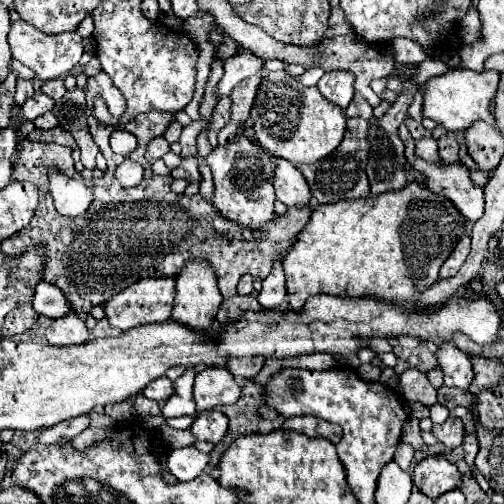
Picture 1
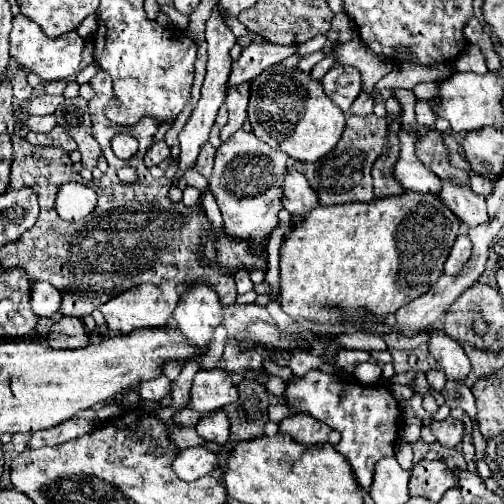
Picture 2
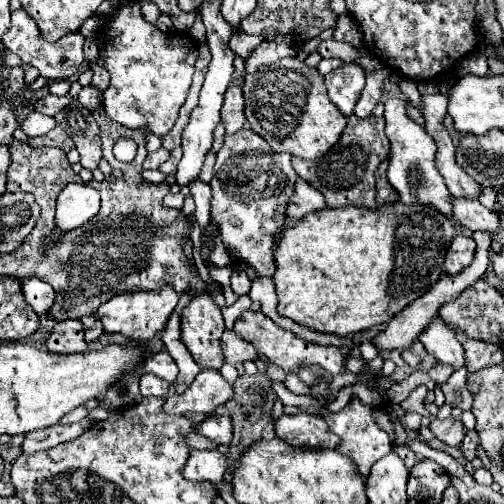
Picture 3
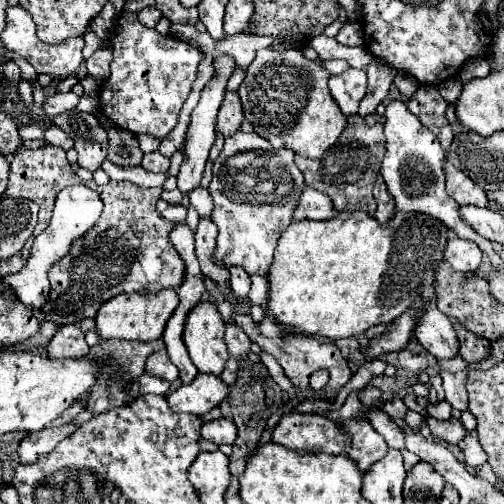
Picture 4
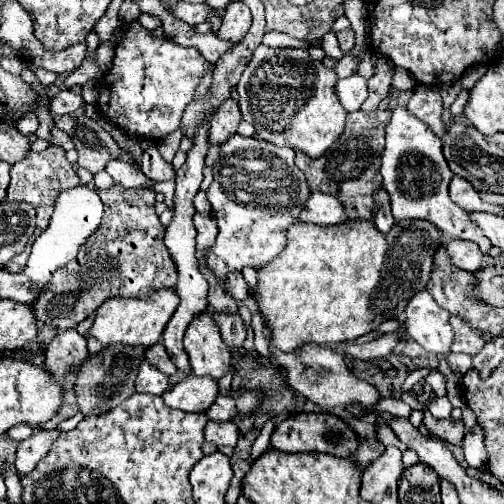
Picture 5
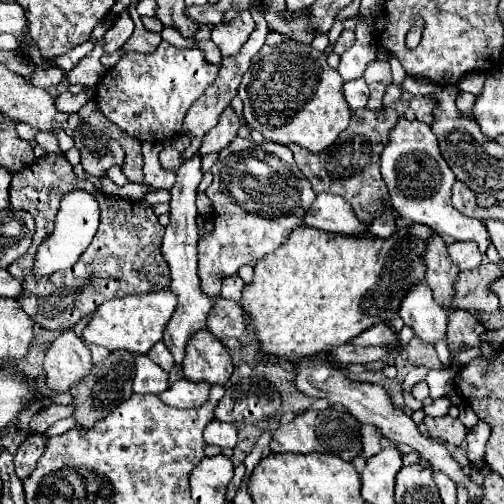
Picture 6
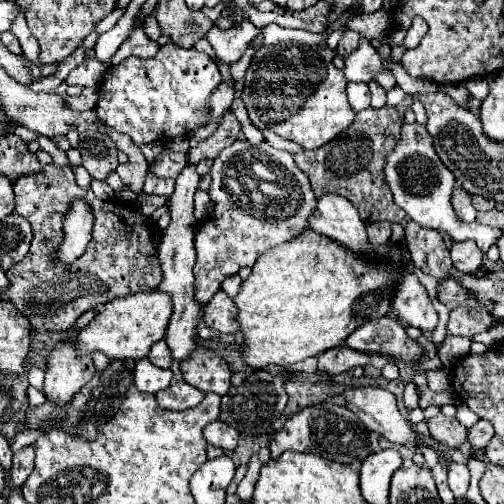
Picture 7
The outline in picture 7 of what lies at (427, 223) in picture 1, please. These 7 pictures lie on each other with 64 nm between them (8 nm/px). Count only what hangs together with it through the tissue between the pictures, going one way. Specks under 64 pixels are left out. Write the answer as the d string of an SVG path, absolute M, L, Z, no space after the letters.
M304 232L304 236L290 240L288 244L264 252L252 266L250 278L242 282L240 292L234 296L240 310L236 322L244 338L244 364L254 370L264 370L266 366L280 366L286 370L304 358L320 356L328 348L342 346L348 334L364 324L364 320L386 316L390 312L392 284L396 284L396 268L402 264L404 250L390 244L388 256L392 256L396 264L364 264L364 260L356 260L356 256L344 252L344 248L338 248L338 244L332 244L332 240L318 232Z

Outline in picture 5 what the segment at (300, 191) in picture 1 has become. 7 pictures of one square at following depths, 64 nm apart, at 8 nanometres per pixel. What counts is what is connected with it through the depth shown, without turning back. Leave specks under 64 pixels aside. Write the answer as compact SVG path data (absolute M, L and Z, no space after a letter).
M312 192L304 212L300 212L300 220L318 226L340 226L348 222L348 216L344 214L344 204L336 196Z

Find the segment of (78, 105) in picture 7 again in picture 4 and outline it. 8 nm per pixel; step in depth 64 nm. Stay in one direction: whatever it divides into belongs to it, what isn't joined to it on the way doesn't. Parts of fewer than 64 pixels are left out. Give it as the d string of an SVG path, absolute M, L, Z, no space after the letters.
M74 92L54 94L54 96L48 96L48 102L44 104L44 110L46 110L46 114L52 118L52 116L56 116L56 114L62 114L62 112L68 112L68 110L76 108L78 102L80 102L80 96L76 96Z

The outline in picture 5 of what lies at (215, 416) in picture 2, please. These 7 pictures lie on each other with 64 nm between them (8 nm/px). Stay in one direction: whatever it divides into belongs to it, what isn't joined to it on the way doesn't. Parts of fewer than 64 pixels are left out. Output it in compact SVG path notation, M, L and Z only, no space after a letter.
M208 422L206 424L206 440L216 446L236 446L238 440L238 428L234 422Z

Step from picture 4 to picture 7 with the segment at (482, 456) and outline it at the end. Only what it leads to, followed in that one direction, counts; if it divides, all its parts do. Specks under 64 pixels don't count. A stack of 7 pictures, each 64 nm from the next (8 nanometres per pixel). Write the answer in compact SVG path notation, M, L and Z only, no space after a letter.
M478 420L470 430L468 430L468 442L474 446L474 448L486 448L486 444L490 442L494 434L494 428L488 420Z

